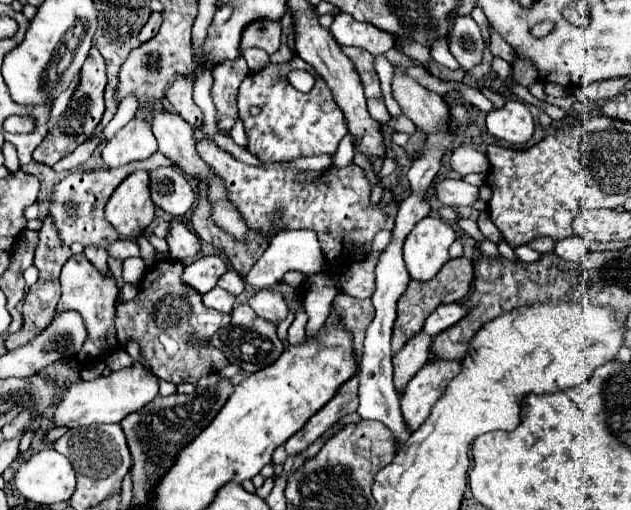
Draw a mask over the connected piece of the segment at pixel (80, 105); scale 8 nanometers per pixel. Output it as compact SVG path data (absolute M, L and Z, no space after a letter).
M92 46L90 54L88 54L88 60L80 72L80 82L72 94L72 100L70 100L70 108L60 116L60 122L56 122L50 132L46 134L46 138L42 140L42 144L34 150L34 160L36 162L42 162L46 166L54 166L60 158L64 158L66 154L74 152L76 146L80 146L82 142L86 142L96 124L100 122L102 114L104 114L104 86L106 86L106 68L104 68L104 58L102 54L98 52L96 46Z

